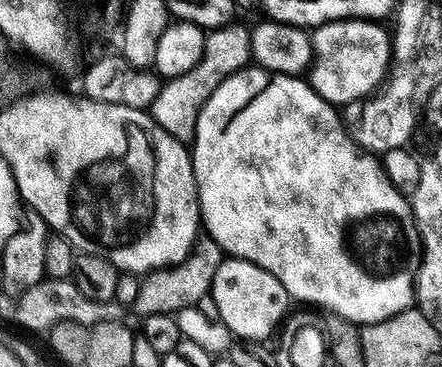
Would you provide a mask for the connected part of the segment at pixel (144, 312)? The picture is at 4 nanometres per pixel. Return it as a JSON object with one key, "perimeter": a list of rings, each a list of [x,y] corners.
{"perimeter":[[[207,235],[197,238],[196,243],[192,247],[192,252],[188,254],[188,259],[178,265],[153,270],[141,280],[138,299],[135,300],[132,306],[133,312],[137,312],[140,317],[145,317],[150,314],[174,315],[188,307],[197,306],[201,298],[211,292],[214,275],[217,274],[217,269],[223,260],[224,252],[215,240]]]}

